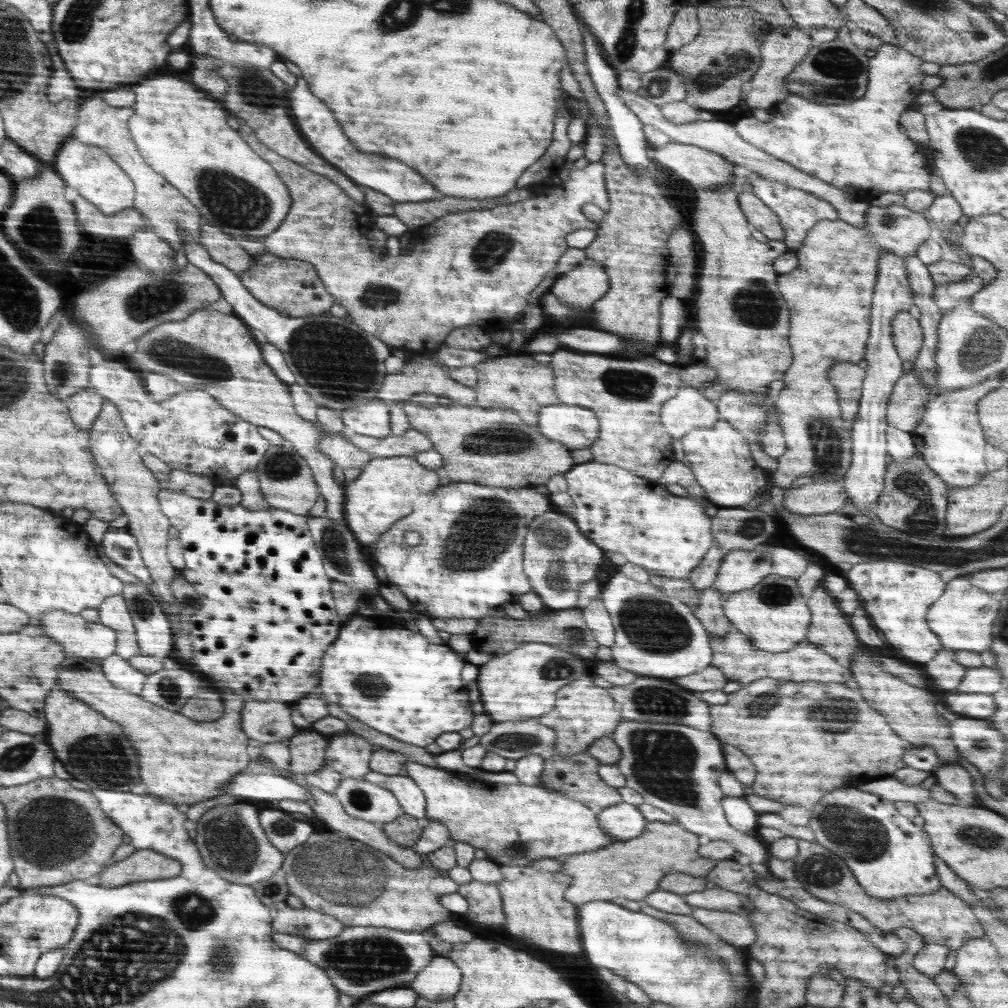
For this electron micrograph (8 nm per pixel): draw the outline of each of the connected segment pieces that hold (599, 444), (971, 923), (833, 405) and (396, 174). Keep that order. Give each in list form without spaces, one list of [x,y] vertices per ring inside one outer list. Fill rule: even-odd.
[[[566,350],[554,352],[549,363],[555,376],[555,393],[560,403],[583,406],[596,415],[600,434],[589,446],[593,460],[614,464],[656,482],[664,469],[676,460],[673,438],[665,431],[660,411],[666,400],[675,397],[682,384],[678,378],[680,370],[653,356],[608,358]]]
[[[800,839],[797,846],[798,854],[793,859],[794,874],[802,888],[819,899],[851,908],[881,931],[892,932],[905,926],[920,933],[924,942],[943,944],[953,950],[959,949],[967,940],[985,937],[985,930],[971,906],[952,891],[940,892],[938,889],[927,895],[876,899],[866,894],[850,867],[837,854],[815,841]]]
[[[894,203],[884,207],[870,206],[866,211],[866,228],[856,228],[839,219],[818,221],[806,233],[800,248],[791,250],[798,257],[798,268],[779,275],[777,281],[778,290],[782,292],[790,308],[789,345],[793,353],[792,364],[783,376],[785,387],[775,398],[775,407],[779,412],[779,422],[784,430],[784,440],[788,448],[788,452],[780,456],[778,470],[774,474],[774,484],[777,487],[787,489],[800,476],[812,475],[826,481],[843,479],[852,460],[852,426],[842,418],[841,402],[835,386],[828,378],[829,370],[837,362],[858,363],[865,360],[871,321],[870,304],[876,284],[880,250],[890,251],[902,258],[912,257],[918,251],[918,247],[928,240],[929,235],[930,226],[926,212],[914,212],[902,204]]]
[[[297,77],[296,86],[293,87],[290,94],[291,108],[303,135],[311,141],[316,152],[319,152],[324,160],[327,160],[331,165],[335,165],[340,172],[343,172],[347,177],[351,177],[356,184],[377,190],[391,198],[395,203],[424,202],[436,199],[434,196],[438,194],[438,190],[434,188],[434,184],[424,180],[418,172],[414,172],[412,168],[408,168],[400,160],[358,152],[352,146],[352,142],[346,138],[346,134],[342,132],[342,128],[336,122],[332,110],[320,98],[316,98],[310,92],[311,88],[306,82],[302,77]]]

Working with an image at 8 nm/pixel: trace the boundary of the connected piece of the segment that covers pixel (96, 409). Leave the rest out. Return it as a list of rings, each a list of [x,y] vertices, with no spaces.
[[[86,388],[76,391],[63,401],[70,409],[71,419],[80,428],[89,432],[92,423],[101,413],[105,398],[101,394],[91,392]]]

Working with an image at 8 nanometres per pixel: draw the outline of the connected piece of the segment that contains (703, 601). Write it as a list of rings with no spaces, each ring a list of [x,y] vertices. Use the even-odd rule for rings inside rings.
[[[706,587],[699,592],[699,605],[693,615],[702,623],[708,634],[724,636],[734,629],[723,609],[723,596],[718,589]]]

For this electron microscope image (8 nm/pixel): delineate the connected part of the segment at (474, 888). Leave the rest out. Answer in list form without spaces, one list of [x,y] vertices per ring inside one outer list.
[[[470,881],[461,884],[457,890],[469,904],[465,914],[467,921],[478,922],[481,926],[502,926],[505,920],[503,902],[495,884]]]

